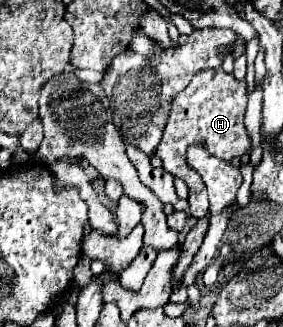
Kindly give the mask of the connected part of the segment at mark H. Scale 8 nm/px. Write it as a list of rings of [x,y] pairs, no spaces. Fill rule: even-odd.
[[[209,68],[195,74],[189,86],[173,100],[171,116],[155,154],[161,158],[167,172],[171,172],[175,178],[181,178],[189,186],[189,214],[195,218],[209,214],[209,200],[199,172],[187,164],[187,148],[191,144],[203,144],[203,148],[219,160],[233,160],[251,154],[251,136],[243,122],[247,100],[245,79],[237,80],[233,74],[227,74],[221,68]]]

